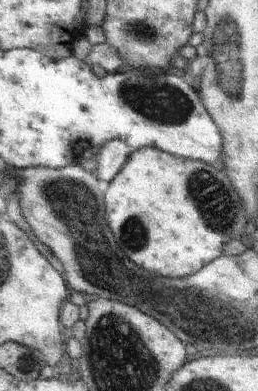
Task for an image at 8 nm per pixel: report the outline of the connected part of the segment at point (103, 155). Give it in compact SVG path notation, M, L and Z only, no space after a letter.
M113 139L106 142L93 153L99 162L98 169L94 172L97 179L108 184L123 168L132 152L132 148L122 140Z

